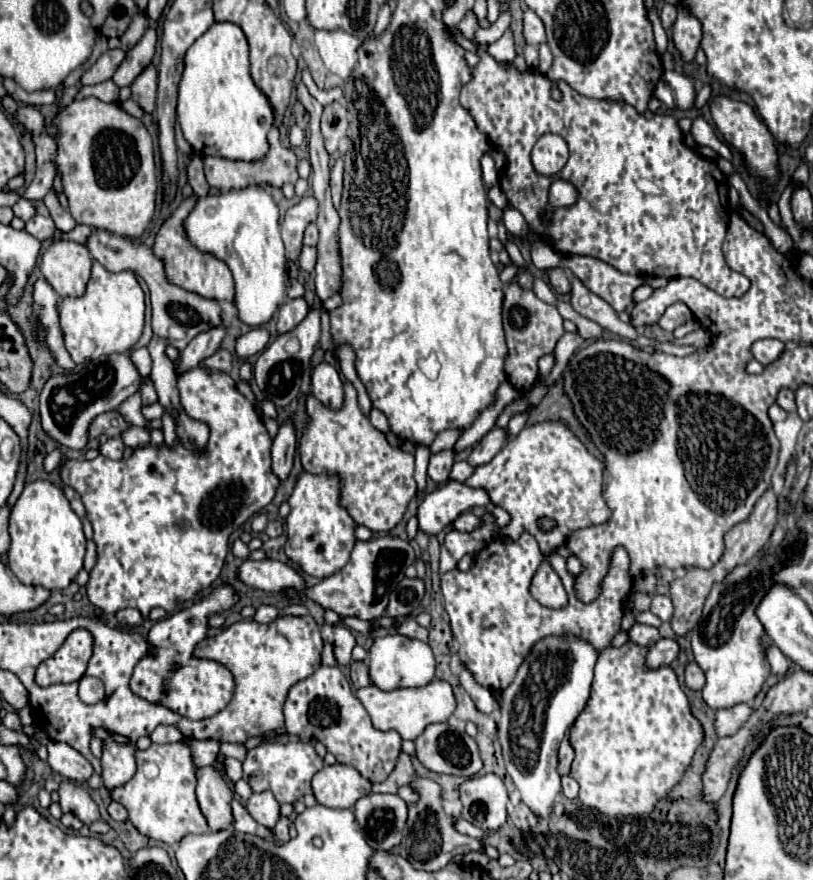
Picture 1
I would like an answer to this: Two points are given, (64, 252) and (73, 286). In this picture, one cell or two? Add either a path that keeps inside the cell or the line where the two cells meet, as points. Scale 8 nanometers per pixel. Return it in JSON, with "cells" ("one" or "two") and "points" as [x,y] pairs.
{"cells":"one","points":[[65,270]]}

